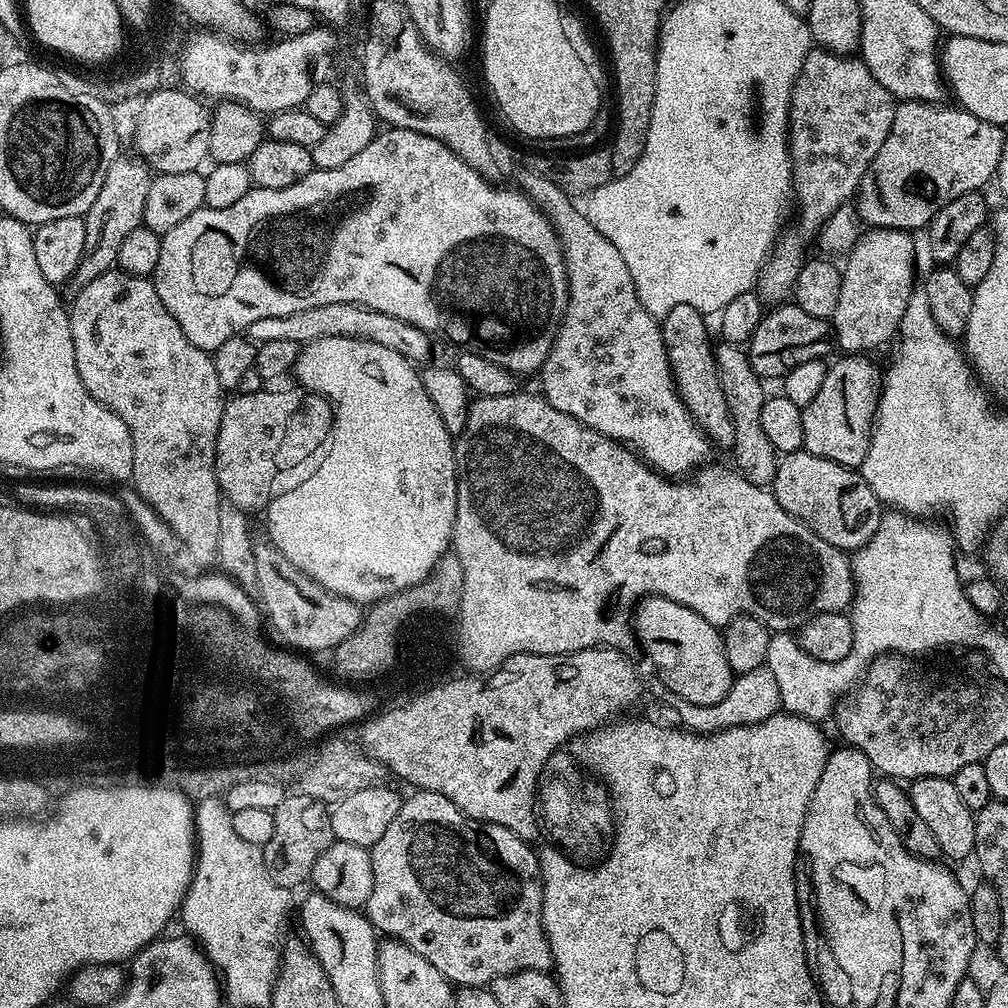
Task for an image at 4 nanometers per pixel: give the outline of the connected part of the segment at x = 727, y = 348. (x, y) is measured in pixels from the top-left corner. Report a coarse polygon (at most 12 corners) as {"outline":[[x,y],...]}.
{"outline":[[741,345],[714,351],[734,418],[735,467],[771,485],[778,453],[762,430],[765,381]]}

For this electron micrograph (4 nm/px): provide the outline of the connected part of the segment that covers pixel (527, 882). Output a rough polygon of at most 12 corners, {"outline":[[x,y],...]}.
{"outline":[[419,790],[366,915],[453,985],[552,968],[529,841]]}

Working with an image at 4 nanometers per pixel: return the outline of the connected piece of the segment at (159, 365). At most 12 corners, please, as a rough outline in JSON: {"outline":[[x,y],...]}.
{"outline":[[103,272],[68,321],[131,487],[198,563],[218,550],[211,355],[149,277]]}

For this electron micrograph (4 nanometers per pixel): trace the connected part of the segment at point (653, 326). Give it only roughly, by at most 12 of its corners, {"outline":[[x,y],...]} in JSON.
{"outline":[[518,188],[564,251],[544,399],[662,476],[710,441],[622,254],[577,201]]}

